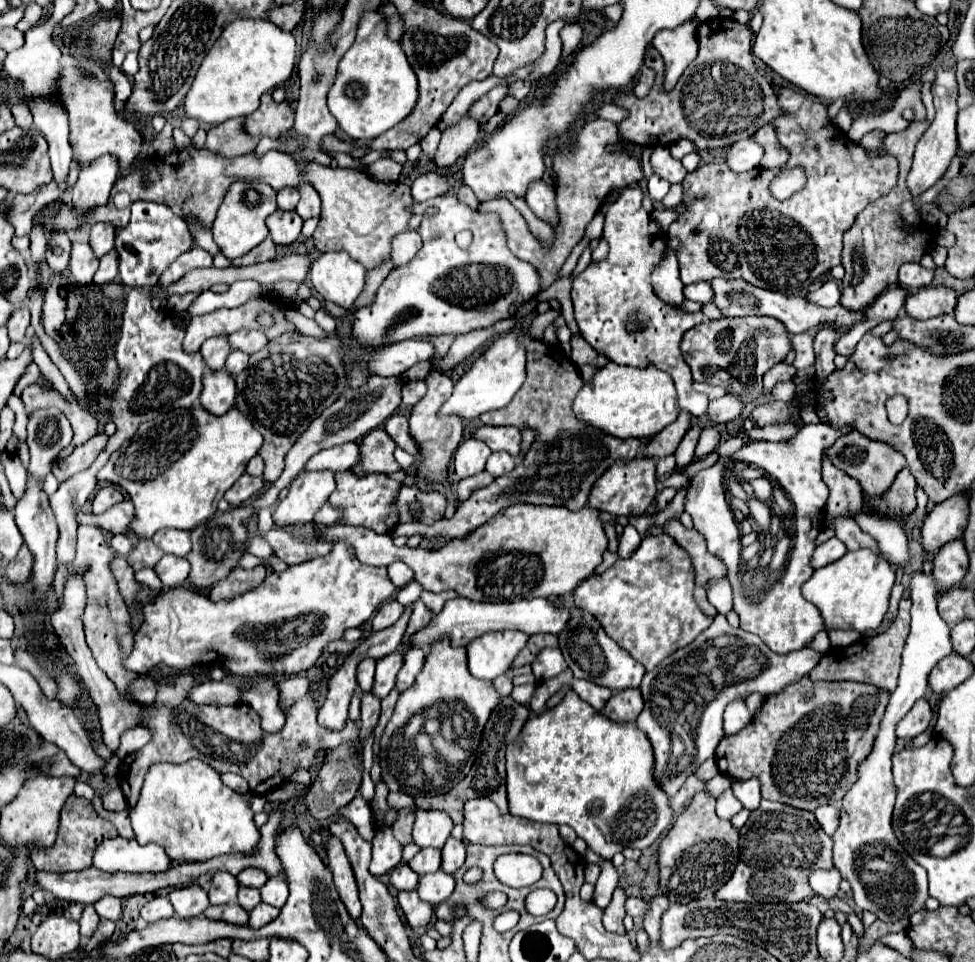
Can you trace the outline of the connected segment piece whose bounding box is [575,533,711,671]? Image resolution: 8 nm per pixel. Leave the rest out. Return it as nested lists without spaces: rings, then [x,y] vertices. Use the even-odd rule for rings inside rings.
[[[667,533],[661,535],[647,535],[639,549],[627,559],[617,559],[605,573],[591,575],[575,589],[575,603],[579,607],[589,609],[601,625],[605,627],[607,635],[611,635],[633,659],[637,659],[647,671],[657,667],[665,657],[673,655],[677,649],[683,649],[695,641],[709,625],[711,619],[703,615],[695,601],[695,567],[689,553]]]

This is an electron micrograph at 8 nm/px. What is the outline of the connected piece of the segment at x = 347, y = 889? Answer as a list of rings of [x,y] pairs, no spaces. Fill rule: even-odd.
[[[331,837],[331,841],[327,841],[327,855],[329,855],[329,869],[333,873],[333,881],[337,885],[339,897],[345,903],[351,919],[357,921],[359,915],[361,915],[357,883],[355,883],[355,877],[353,877],[351,863],[349,863],[349,859],[345,855],[345,849],[339,843],[339,839]]]

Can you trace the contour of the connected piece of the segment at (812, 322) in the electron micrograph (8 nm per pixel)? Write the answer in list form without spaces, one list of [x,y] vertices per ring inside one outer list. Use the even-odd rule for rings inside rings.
[[[715,277],[711,281],[707,281],[713,289],[713,303],[719,307],[719,311],[723,313],[723,317],[743,317],[743,315],[767,315],[767,317],[775,317],[781,323],[785,323],[785,327],[789,329],[789,333],[803,333],[809,331],[811,327],[821,327],[821,325],[837,325],[837,329],[851,329],[853,325],[865,321],[863,311],[851,311],[845,309],[843,305],[835,305],[831,309],[809,303],[807,297],[799,297],[799,295],[783,295],[783,293],[775,293],[775,291],[767,291],[767,289],[759,289],[743,279],[723,279],[723,277]]]

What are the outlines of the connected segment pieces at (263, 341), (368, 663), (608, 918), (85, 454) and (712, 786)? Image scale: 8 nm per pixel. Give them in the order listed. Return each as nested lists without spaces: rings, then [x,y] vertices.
[[[241,329],[233,335],[229,335],[229,341],[231,341],[233,349],[243,349],[245,353],[257,353],[259,349],[263,349],[269,343],[263,333],[247,331],[247,329]]]
[[[367,657],[357,667],[357,683],[363,691],[371,691],[373,689],[373,679],[375,679],[375,659]]]
[[[617,885],[617,889],[613,891],[609,907],[603,911],[603,925],[607,931],[625,933],[625,929],[623,929],[623,917],[627,915],[625,913],[625,901],[627,901],[627,889],[623,885]]]
[[[97,433],[97,435],[91,437],[87,443],[75,447],[75,451],[73,451],[67,459],[59,461],[59,465],[53,467],[55,477],[57,477],[59,481],[65,481],[65,479],[73,477],[75,473],[81,473],[81,471],[89,469],[91,463],[95,461],[95,457],[105,449],[107,439],[109,439],[109,437],[107,437],[105,433]]]
[[[717,775],[717,777],[713,777],[713,779],[707,783],[707,787],[705,787],[705,789],[707,789],[707,791],[711,791],[711,793],[717,797],[725,787],[729,787],[727,783],[729,783],[729,779],[725,779],[725,777]]]

